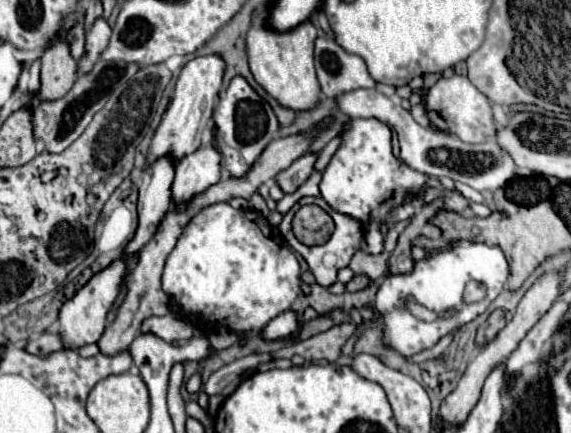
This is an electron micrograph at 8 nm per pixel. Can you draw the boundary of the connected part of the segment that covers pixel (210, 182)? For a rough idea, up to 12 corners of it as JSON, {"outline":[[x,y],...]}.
{"outline":[[208,140],[180,160],[172,202],[186,202],[222,180],[220,154]]}

